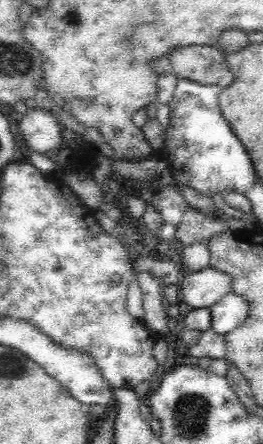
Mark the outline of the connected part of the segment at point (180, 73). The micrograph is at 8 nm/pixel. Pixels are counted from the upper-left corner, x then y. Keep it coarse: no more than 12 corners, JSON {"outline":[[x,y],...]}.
{"outline":[[217,46],[170,51],[172,72],[201,85],[229,85],[232,73]]}

